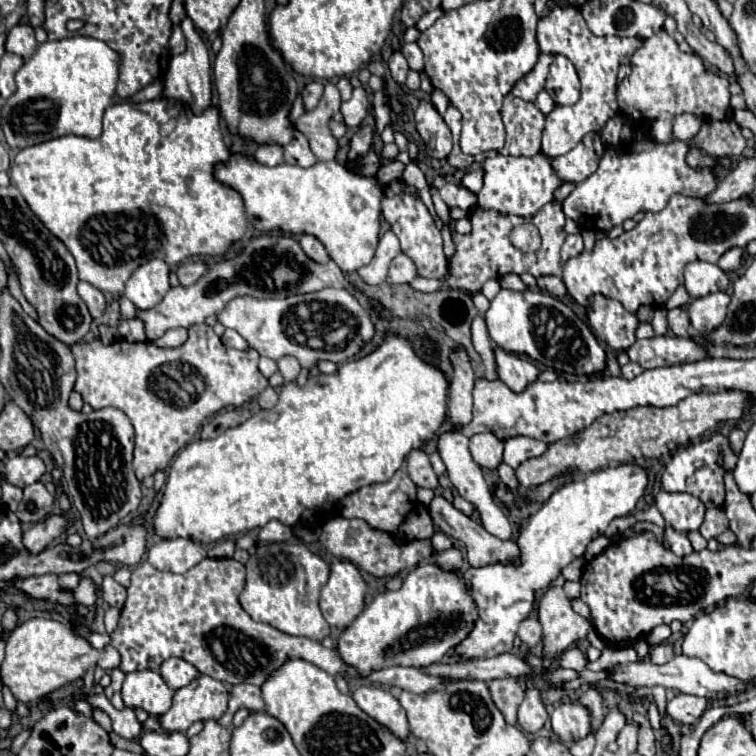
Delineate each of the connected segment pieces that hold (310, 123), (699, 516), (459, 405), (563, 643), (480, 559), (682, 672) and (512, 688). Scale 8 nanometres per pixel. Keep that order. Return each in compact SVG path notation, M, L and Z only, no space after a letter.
M325 83L325 91L319 105L313 111L303 113L295 123L297 129L307 137L309 147L319 161L335 159L337 139L331 135L327 125L331 117L339 111L339 107L341 107L339 89L335 87L335 83Z
M659 491L655 497L655 505L661 511L665 523L675 531L697 531L703 523L705 505L695 495Z
M455 347L449 359L453 365L453 379L449 385L449 425L455 429L455 425L467 425L471 421L471 391L475 373L465 347Z
M549 587L539 599L537 613L545 637L543 669L547 669L551 667L551 661L557 659L571 645L575 645L577 639L585 639L591 625L587 619L573 611L571 601L563 593L563 587Z
M433 497L431 505L429 505L429 515L433 519L433 523L443 531L443 533L449 533L453 539L459 539L465 549L467 549L467 563L471 567L485 567L485 565L491 565L491 563L519 563L519 549L515 545L515 541L507 539L507 541L501 541L497 539L495 535L487 533L483 529L481 523L473 521L471 517L463 515L459 509L453 507L453 503L449 503L445 497Z
M675 655L669 663L665 665L655 665L655 663L627 663L627 665L611 665L607 669L607 675L611 681L615 683L621 683L621 685L631 685L631 687L655 687L655 685L661 685L665 689L677 689L681 693L691 693L691 695L701 695L701 697L707 697L707 699L717 699L717 701L723 701L723 699L729 699L729 697L735 697L739 693L745 693L749 691L751 687L755 687L751 681L745 681L741 683L741 679L733 679L731 675L725 675L725 673L715 673L711 671L705 663L701 663L701 659L697 657L687 657L687 655Z
M493 679L487 683L489 693L497 709L503 713L509 725L517 723L517 707L523 701L523 691L515 679Z

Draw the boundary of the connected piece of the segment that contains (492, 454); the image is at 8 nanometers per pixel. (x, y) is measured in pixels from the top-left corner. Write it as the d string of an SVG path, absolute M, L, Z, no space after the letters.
M479 433L471 437L469 451L473 455L473 461L487 469L497 469L503 457L503 441L499 441L493 433Z

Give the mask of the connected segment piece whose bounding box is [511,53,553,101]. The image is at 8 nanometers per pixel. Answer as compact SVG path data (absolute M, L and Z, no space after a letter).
M545 53L539 55L539 61L533 67L533 71L529 71L529 75L525 75L515 83L511 93L523 101L535 101L537 93L545 87L545 77L549 73L551 61L553 61L553 55L545 55Z

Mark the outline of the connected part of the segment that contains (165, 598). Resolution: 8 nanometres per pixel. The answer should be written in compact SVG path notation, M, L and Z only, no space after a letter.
M203 559L201 563L197 563L193 569L189 569L183 575L157 571L151 563L143 561L141 565L133 569L131 585L127 589L127 601L121 609L119 625L111 633L111 645L121 655L119 669L123 673L131 673L133 669L159 671L165 659L181 657L187 663L195 665L199 673L209 675L217 681L229 683L229 685L237 685L237 683L263 685L263 681L269 677L269 673L273 673L273 669L281 667L289 657L297 657L321 667L329 675L343 673L349 677L357 677L357 671L347 667L337 655L337 651L325 649L319 641L285 635L283 631L269 627L269 623L253 621L239 605L239 593L243 591L243 587L245 587L245 565L241 565L235 559Z

